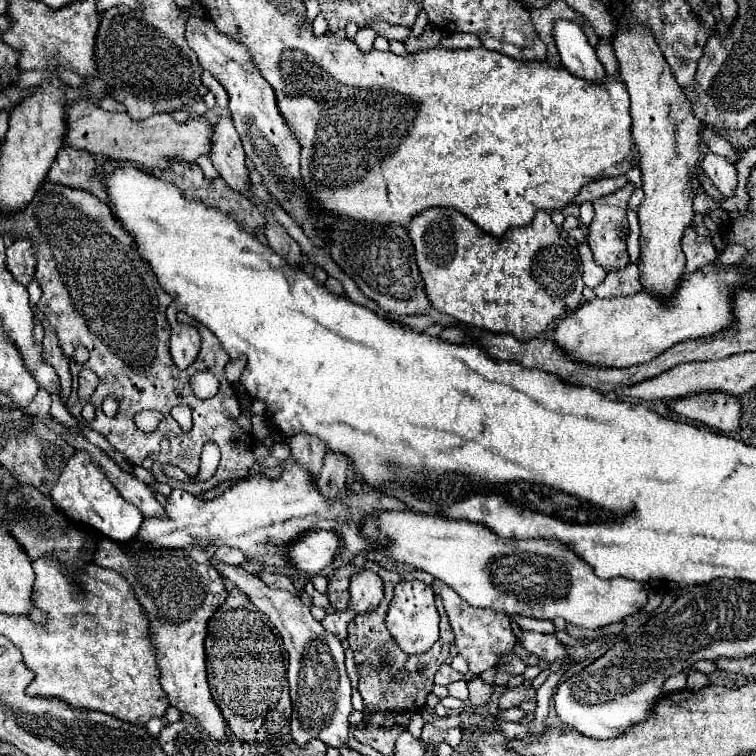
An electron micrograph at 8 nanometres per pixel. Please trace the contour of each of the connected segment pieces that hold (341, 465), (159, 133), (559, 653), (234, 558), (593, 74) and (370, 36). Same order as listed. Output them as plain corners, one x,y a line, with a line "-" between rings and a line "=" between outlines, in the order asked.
327,452
323,458
323,468
319,476
321,494
327,498
341,498
345,494
345,480
347,480
347,460
339,452
=
77,102
67,108
65,114
67,124
67,146
77,150
87,150
89,154
111,158
117,162
135,162
145,168
165,170
169,158
181,158
187,162
195,162
201,154
207,154
209,136
213,126
205,118
193,118
185,124
177,124
169,114
157,114
147,120
135,122
129,114
121,112
105,112
93,102
=
523,632
521,644
527,652
533,652
539,660
547,660
549,664
561,662
569,656
567,648
553,636
553,634
537,634
537,632
=
221,547
211,558
211,564
219,562
219,564
243,564
247,558
243,554
239,554
239,550
229,547
=
555,22
553,36
561,54
561,62
569,74
591,84
601,84
605,80
605,68
597,60
593,46
587,42
587,36
577,22
=
361,28
361,30
357,32
357,36
355,36
355,44
357,44
363,52
367,52
367,50
371,50
371,48
373,48
373,40
375,40
375,36
377,36
377,32
375,32
375,30

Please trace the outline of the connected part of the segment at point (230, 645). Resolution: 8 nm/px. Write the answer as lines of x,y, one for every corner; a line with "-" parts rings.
237,588
229,592
225,604
209,620
205,650
209,688
231,732
245,742
291,740
287,652
271,622

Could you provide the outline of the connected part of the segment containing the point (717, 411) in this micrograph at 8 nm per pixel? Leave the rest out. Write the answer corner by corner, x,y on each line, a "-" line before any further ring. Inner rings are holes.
723,392
695,394
691,398
679,398
679,402
669,402
669,406
689,420
697,420
713,430
735,432
741,420
741,404
735,396

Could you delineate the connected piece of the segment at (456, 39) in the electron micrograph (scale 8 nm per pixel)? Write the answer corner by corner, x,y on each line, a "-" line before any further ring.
445,34
441,38
441,46
447,46
447,48
479,48
481,42
473,34

